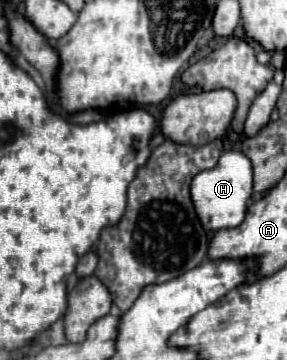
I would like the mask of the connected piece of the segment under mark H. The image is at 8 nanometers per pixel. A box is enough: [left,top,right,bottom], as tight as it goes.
[191,151,253,231]

